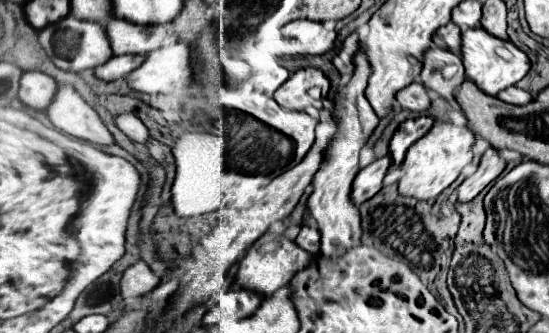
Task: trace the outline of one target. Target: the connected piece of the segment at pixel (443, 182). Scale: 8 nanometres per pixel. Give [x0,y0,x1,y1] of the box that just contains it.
[398,122,474,200]

